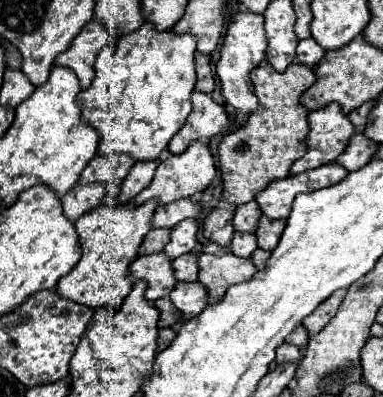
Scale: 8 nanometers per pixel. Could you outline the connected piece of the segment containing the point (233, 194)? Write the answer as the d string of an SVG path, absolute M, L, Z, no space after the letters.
M268 63L253 69L252 85L262 109L256 109L248 115L246 123L234 133L226 135L218 145L218 163L222 173L222 199L204 219L204 237L228 247L234 235L232 217L238 205L252 201L256 193L264 191L272 181L284 179L290 173L290 167L306 151L306 133L308 133L308 109L300 105L300 95L316 81L310 67L292 63L284 73L274 71Z

